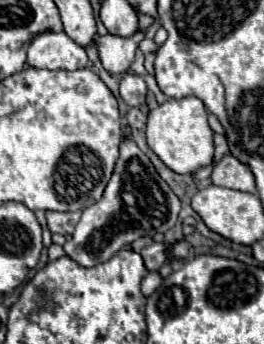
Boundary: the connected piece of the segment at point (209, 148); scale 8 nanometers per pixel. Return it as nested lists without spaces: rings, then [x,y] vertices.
[[[186,97],[180,101],[172,99],[152,109],[148,115],[146,139],[148,147],[160,157],[160,161],[176,173],[194,173],[196,169],[210,165],[214,157],[212,129],[206,121],[206,109],[204,103],[196,97]]]

